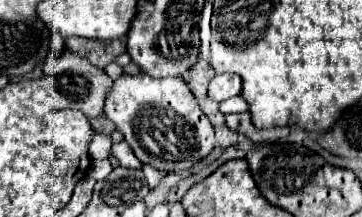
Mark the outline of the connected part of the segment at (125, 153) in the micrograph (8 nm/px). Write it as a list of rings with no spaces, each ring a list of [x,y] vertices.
[[[122,140],[112,144],[112,156],[120,162],[120,166],[128,166],[128,168],[141,168],[142,162],[134,156],[132,148]]]

